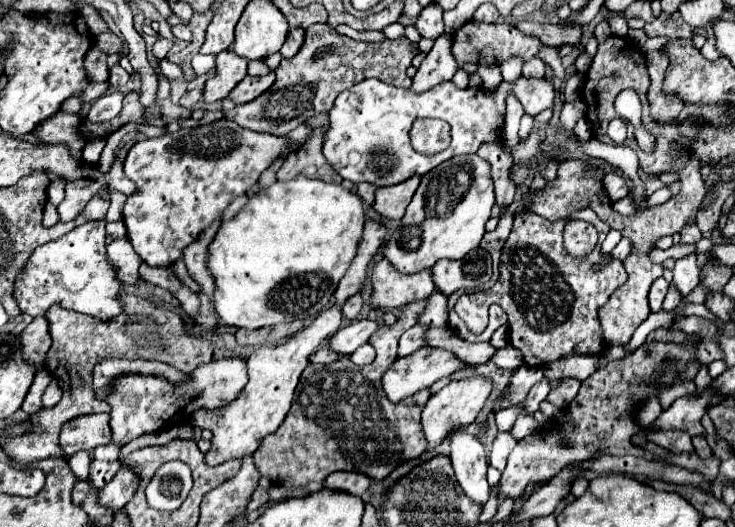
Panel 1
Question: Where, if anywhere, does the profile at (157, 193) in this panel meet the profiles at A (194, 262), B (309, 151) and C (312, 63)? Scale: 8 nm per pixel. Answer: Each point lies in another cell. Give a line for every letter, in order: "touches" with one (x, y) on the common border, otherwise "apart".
A: touches (200, 234)
B: touches (292, 150)
C: touches (251, 129)

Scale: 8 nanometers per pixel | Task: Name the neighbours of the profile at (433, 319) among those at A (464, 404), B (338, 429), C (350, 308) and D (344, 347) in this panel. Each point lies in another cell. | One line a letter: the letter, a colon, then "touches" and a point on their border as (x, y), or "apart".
A: apart
B: touches (422, 312)
C: apart
D: apart

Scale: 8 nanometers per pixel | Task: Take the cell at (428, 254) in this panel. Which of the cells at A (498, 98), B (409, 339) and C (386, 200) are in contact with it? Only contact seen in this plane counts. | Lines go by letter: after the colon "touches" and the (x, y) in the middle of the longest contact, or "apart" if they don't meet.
A: touches (448, 160)
B: apart
C: touches (411, 198)

